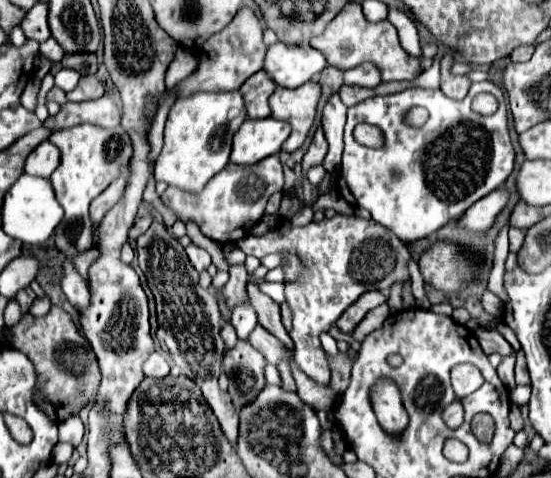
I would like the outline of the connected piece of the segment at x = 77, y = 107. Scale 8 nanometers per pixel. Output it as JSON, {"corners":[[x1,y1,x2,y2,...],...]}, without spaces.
{"corners":[[103,95,101,99,95,99,95,101,83,101,83,103,67,101,57,115,49,117,43,123,43,127,51,127,51,131,57,131,57,129,67,129,81,123,91,123,103,129,111,129,111,127,117,127,119,121,121,121,119,109,115,107,109,95]]}

